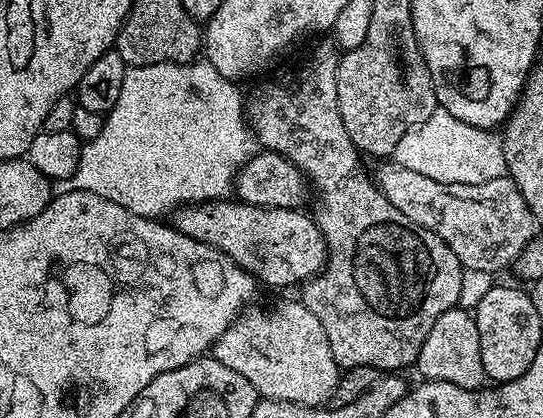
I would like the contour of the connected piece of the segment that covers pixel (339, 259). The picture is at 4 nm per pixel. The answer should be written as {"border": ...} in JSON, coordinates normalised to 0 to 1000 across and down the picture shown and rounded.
{"border":[[[611,96],[591,98],[556,146],[547,146],[541,156],[527,160],[519,175],[510,175],[505,184],[490,189],[483,203],[468,208],[460,222],[449,234],[451,246],[451,287],[459,292],[459,306],[473,328],[473,344],[483,359],[497,366],[512,366],[540,392],[549,409],[560,414],[564,433],[580,455],[580,481],[584,471],[584,510],[580,507],[580,526],[587,553],[599,574],[599,639],[584,656],[582,663],[571,663],[567,672],[552,684],[551,718],[556,730],[567,734],[573,754],[580,754],[580,763],[587,763],[587,773],[595,773],[595,792],[602,792],[602,821],[610,821],[610,849],[617,849],[617,868],[630,885],[639,888],[646,878],[691,878],[698,888],[746,888],[746,883],[762,871],[772,849],[772,840],[779,830],[779,811],[786,811],[786,792],[794,792],[801,763],[808,763],[808,754],[816,754],[816,744],[843,737],[849,711],[849,660],[853,646],[845,620],[838,620],[838,600],[831,600],[831,591],[823,591],[823,581],[816,581],[816,572],[803,567],[794,553],[786,553],[779,543],[772,543],[757,524],[750,524],[750,514],[742,514],[742,505],[735,505],[735,495],[726,495],[713,476],[713,467],[705,467],[694,447],[694,435],[672,407],[667,368],[661,364],[656,342],[646,333],[646,323],[639,323],[639,304],[632,304],[632,285],[624,275],[624,242],[621,237],[621,148],[624,144],[624,117]]]}

